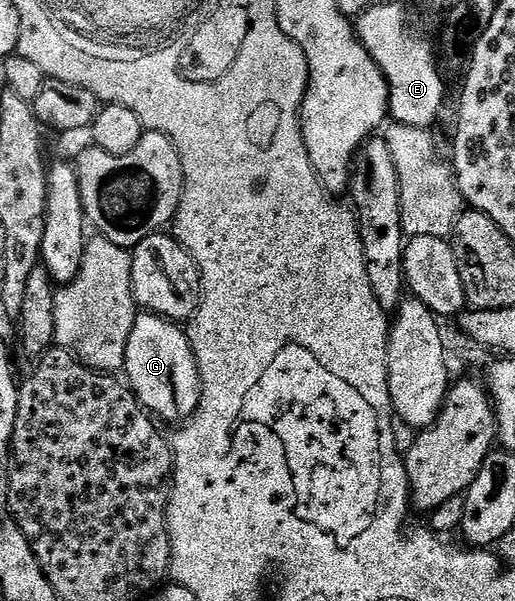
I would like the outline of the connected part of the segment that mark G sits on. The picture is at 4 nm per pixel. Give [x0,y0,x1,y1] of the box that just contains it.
[123,314,201,425]

